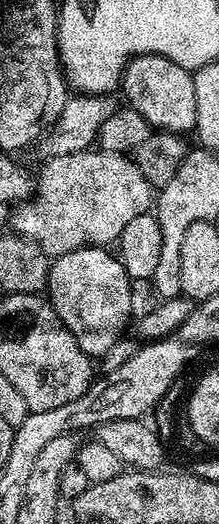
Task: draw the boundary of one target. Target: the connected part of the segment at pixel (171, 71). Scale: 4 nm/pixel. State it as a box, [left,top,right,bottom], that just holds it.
[120,53,196,135]

